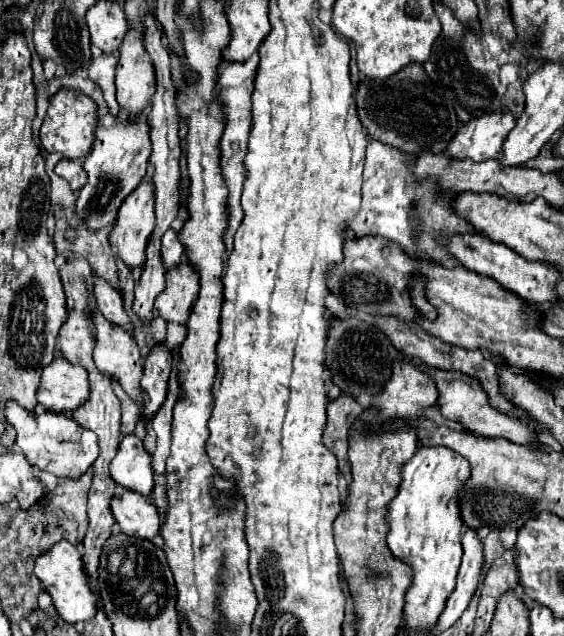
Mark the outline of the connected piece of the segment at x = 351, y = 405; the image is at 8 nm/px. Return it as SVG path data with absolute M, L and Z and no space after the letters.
M340 396L328 404L328 426L324 430L324 444L338 456L338 468L346 480L350 480L348 464L348 432L352 424L362 416L362 408L354 398Z

